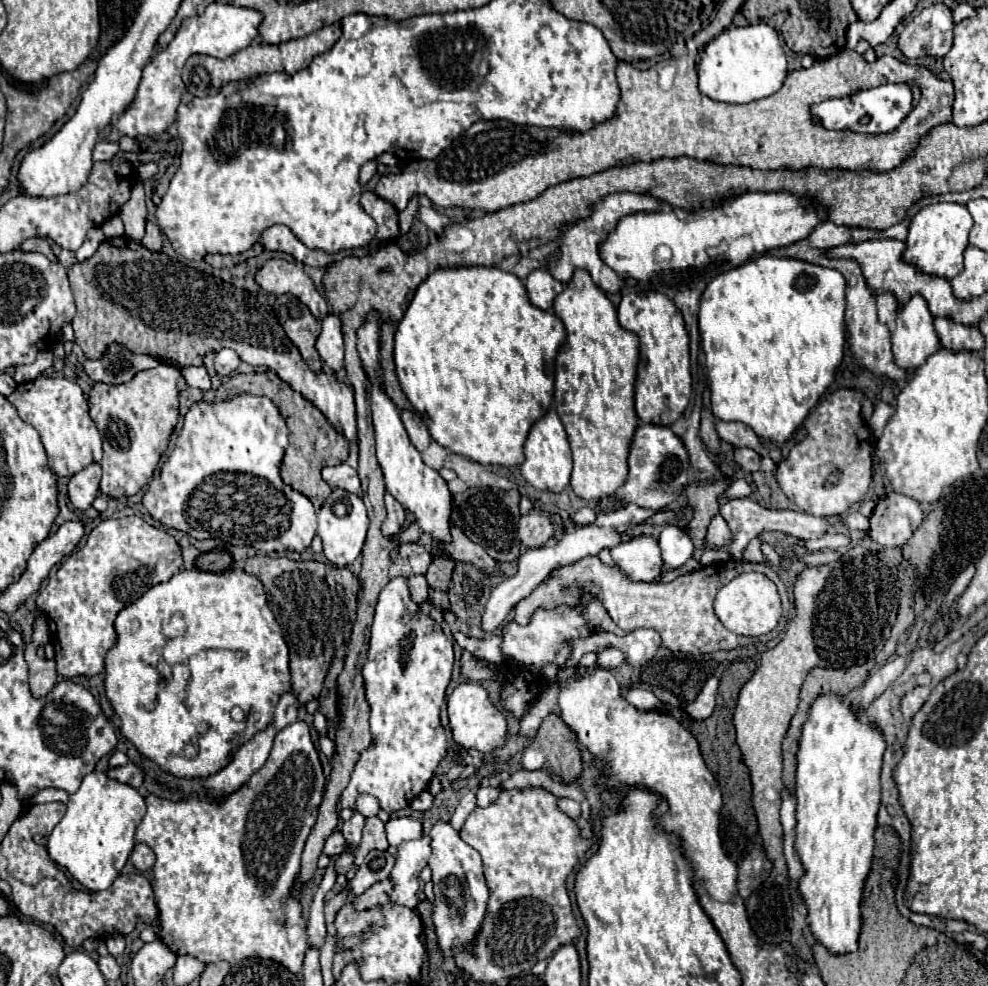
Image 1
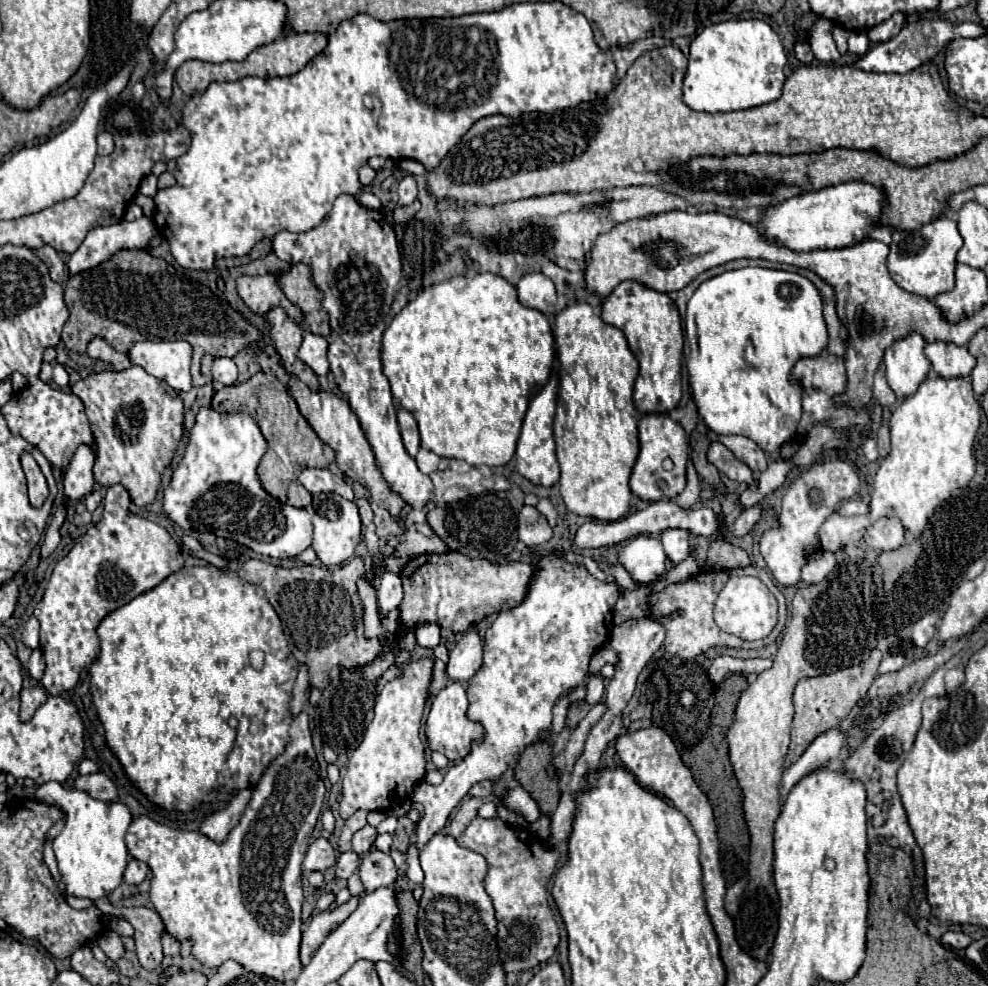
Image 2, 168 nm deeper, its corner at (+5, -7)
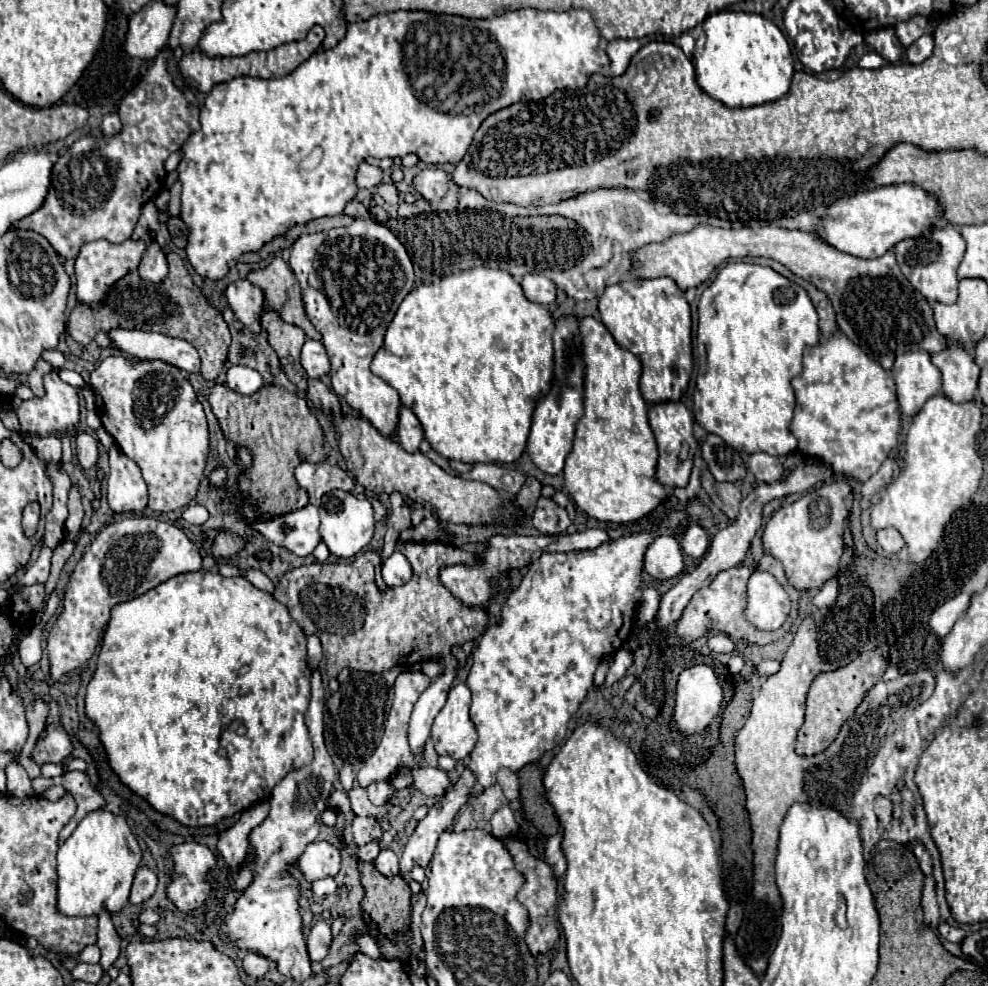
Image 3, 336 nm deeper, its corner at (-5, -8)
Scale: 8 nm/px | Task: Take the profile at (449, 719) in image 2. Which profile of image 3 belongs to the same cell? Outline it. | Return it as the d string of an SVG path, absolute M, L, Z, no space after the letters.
M457 684L449 690L447 704L437 714L431 730L431 740L437 754L463 760L473 750L477 742L477 730L469 718L469 704L471 690L467 684Z

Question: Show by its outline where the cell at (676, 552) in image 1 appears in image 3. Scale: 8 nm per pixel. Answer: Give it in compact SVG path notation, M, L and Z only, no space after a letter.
M699 524L687 526L683 536L681 536L681 548L683 548L683 552L687 556L701 558L707 552L707 548L709 548L709 536L707 536L707 532Z

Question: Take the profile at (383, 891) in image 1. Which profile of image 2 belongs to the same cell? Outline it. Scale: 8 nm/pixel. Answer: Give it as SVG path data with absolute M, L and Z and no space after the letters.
M351 897L343 907L333 907L329 911L321 911L311 917L307 929L303 931L303 941L301 941L301 963L307 965L313 957L313 953L321 947L325 937L335 931L357 907L359 899Z

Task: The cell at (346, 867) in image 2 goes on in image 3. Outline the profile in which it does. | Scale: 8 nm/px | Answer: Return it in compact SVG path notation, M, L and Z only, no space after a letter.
M369 842L361 848L357 848L355 856L359 862L373 862L377 858L377 854L379 854L379 842Z

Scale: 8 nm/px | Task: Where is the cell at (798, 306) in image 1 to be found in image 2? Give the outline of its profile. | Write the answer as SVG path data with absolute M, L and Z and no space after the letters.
M743 267L743 269L735 269L735 271L725 271L721 275L715 275L707 281L703 281L697 291L693 293L693 297L687 303L687 315L685 315L685 335L691 347L689 359L687 359L687 371L689 371L689 385L693 391L693 401L697 405L697 411L703 419L703 423L717 435L743 435L747 439L753 439L765 453L773 453L777 451L783 443L787 443L795 431L797 431L797 423L799 423L799 415L801 415L801 387L797 383L789 381L789 371L795 365L797 359L801 359L803 355L807 357L815 357L819 355L825 345L827 345L827 327L823 321L823 301L819 297L819 291L813 287L811 281L807 281L805 277L797 275L797 273L789 273L789 271L777 271L777 269L763 269L763 267Z

